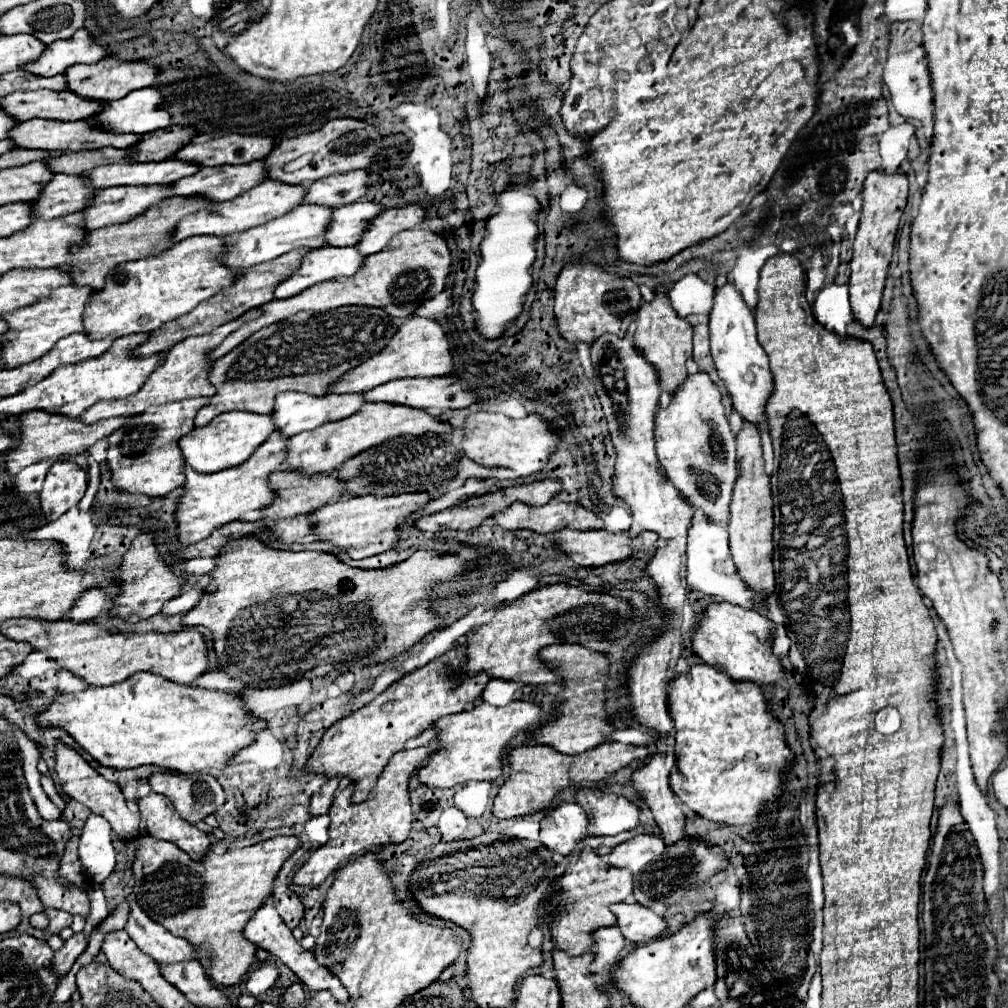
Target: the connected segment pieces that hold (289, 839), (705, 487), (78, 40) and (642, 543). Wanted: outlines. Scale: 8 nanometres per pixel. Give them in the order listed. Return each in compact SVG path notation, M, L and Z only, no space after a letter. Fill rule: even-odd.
M141 832L137 840L129 840L129 844L133 846L133 858L135 858L133 860L135 900L155 922L159 922L171 934L181 936L189 940L191 944L205 950L199 954L198 961L205 968L209 978L213 978L217 984L223 984L223 986L237 984L243 978L243 974L251 968L251 964L255 962L255 950L257 950L253 942L243 938L243 928L251 920L251 916L265 904L265 900L271 898L273 880L277 878L277 872L281 870L285 860L301 846L301 840L297 836L275 836L275 838L257 842L247 848L225 852L221 856L209 852L205 862L193 862L175 844L157 842L155 838L147 834L149 832Z
M695 372L685 378L677 392L669 394L669 404L657 408L655 440L659 462L675 488L713 520L729 518L729 502L735 468L735 436L729 428L719 386L707 372Z
M81 28L67 40L57 40L47 46L43 56L29 64L25 70L39 76L55 76L63 74L65 68L73 64L93 64L109 56L109 50L101 46L89 30Z
M563 530L555 534L553 542L579 566L603 566L609 562L619 562L633 556L637 550L655 548L657 534L643 532L631 538L629 532L607 532L607 530Z

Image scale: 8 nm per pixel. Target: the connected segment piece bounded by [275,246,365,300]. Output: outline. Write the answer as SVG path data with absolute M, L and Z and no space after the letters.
M357 246L317 248L303 258L301 268L293 276L289 276L289 280L277 286L275 298L285 300L291 296L297 296L305 288L319 284L323 280L333 280L339 276L353 276L355 272L359 272L363 260L365 258L361 256L361 252L357 252Z

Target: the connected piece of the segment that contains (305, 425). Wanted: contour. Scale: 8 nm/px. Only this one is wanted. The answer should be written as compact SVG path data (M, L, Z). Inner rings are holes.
M281 392L277 396L273 416L275 416L275 426L279 432L285 436L295 436L303 430L313 430L325 422L335 422L351 416L365 404L363 392L351 392L351 394L325 394L325 396L309 396L305 392Z

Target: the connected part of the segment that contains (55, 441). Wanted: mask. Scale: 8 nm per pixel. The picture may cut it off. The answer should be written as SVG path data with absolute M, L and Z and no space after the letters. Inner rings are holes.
M33 410L33 412L25 412L21 416L21 440L13 444L13 448L9 450L7 458L5 458L5 468L9 474L19 474L25 466L35 464L39 460L45 458L55 458L61 454L69 454L75 456L79 452L85 452L87 448L91 448L99 438L109 436L111 432L115 432L117 428L121 428L121 424L127 424L133 416L125 418L105 418L99 420L97 424L81 424L81 418L69 418L69 416L61 416L61 414L51 414L51 412L41 412L41 410Z

